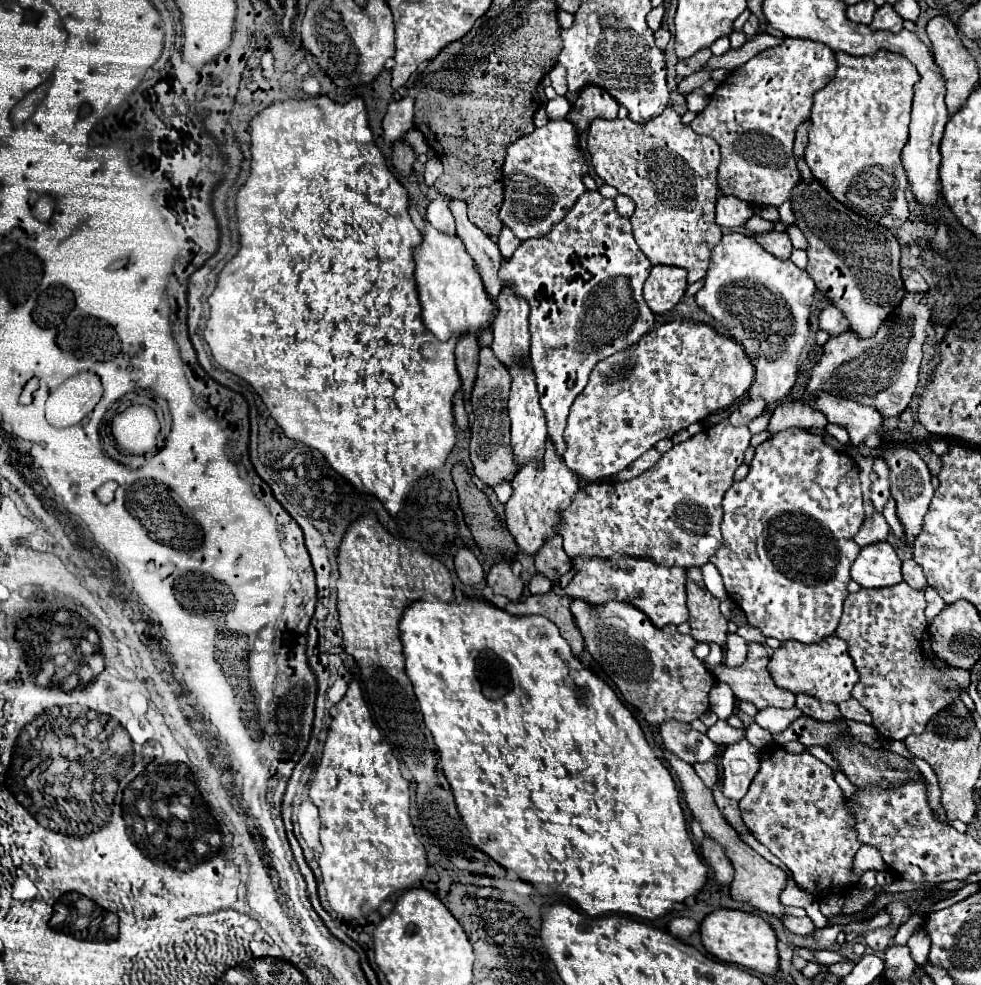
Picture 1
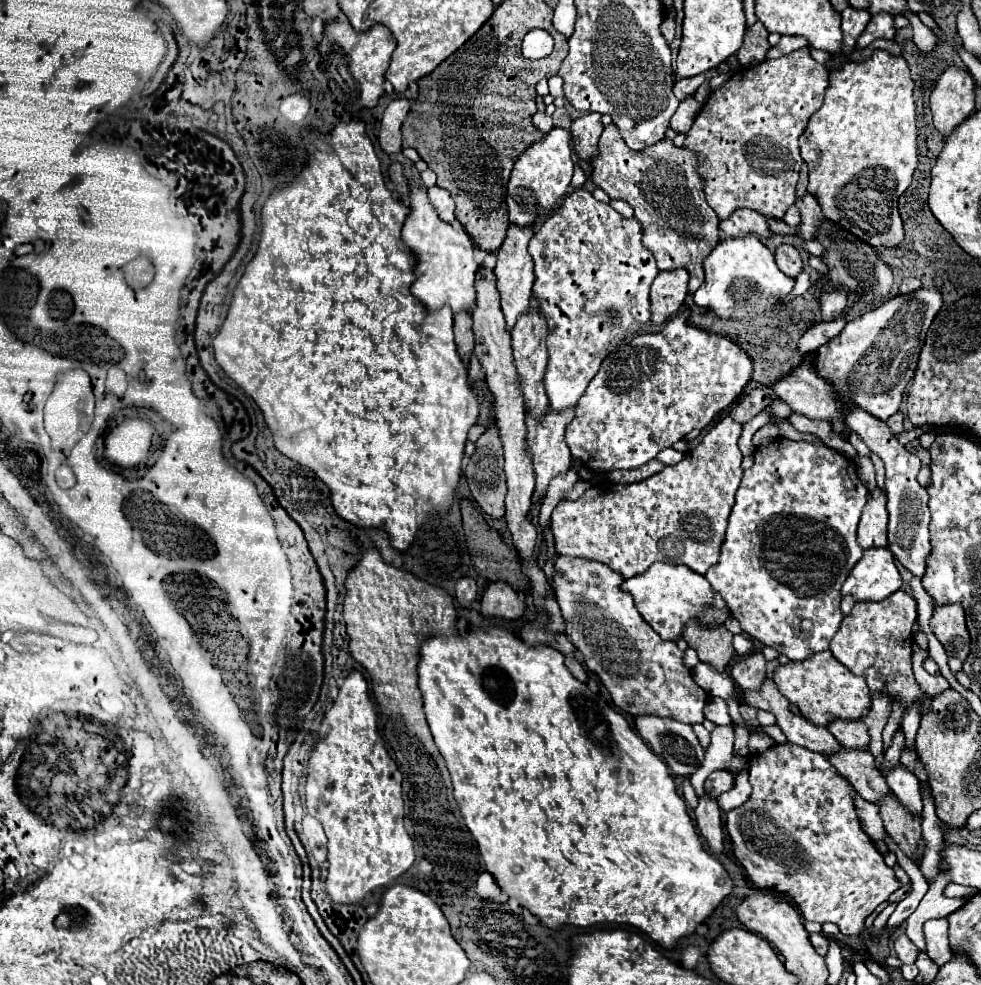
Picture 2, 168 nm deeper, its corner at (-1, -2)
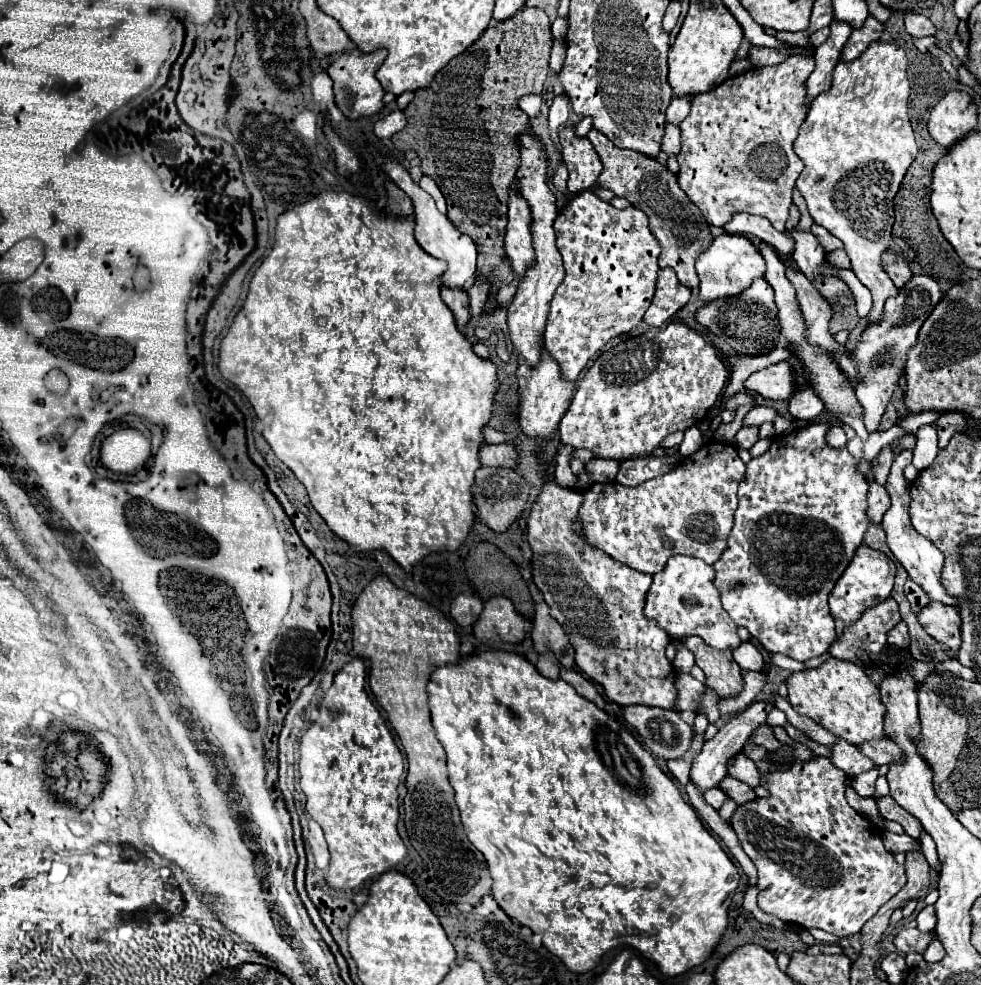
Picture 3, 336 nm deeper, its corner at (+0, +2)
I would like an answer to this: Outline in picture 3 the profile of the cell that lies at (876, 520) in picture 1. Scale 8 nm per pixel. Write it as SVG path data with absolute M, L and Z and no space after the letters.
M871 480L869 482L869 492L867 492L867 518L869 518L869 522L879 526L881 518L887 512L889 506L891 506L891 500L889 500L889 494L887 494L885 486Z

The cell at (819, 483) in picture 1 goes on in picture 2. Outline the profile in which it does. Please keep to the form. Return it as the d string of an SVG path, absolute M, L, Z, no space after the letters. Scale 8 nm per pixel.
M776 438L770 444L756 448L756 452L754 452L754 464L752 464L752 468L744 470L744 478L742 478L740 488L736 492L736 502L734 502L732 512L730 512L726 538L724 538L724 544L722 544L722 550L720 550L720 560L704 574L706 580L712 584L712 588L726 602L726 606L730 610L730 616L738 620L738 624L742 626L742 630L748 636L752 636L754 640L762 642L764 646L776 648L780 654L788 656L790 660L806 660L806 658L810 658L816 652L828 650L828 644L830 644L832 636L838 632L840 622L842 622L840 588L842 588L846 576L850 574L850 570L854 568L854 564L860 560L860 556L864 552L860 548L860 544L856 542L856 528L858 528L860 510L862 510L866 498L868 498L868 490L866 490L866 486L856 476L856 464L852 460L844 458L840 452L830 450L824 444L794 442L794 440Z

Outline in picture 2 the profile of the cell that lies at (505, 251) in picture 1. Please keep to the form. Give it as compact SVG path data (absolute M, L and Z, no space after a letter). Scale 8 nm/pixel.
M510 224L508 236L498 250L498 264L494 268L494 274L498 278L498 292L502 296L502 312L504 312L508 330L512 330L518 316L528 312L528 306L530 306L532 284L534 284L534 262L532 262L532 256L528 254L528 242L530 242L532 234L534 234L534 226L522 228L522 226Z

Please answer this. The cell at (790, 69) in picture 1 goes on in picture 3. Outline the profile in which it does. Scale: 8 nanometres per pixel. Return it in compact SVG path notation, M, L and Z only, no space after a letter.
M789 56L775 66L751 68L739 76L731 76L715 90L691 100L691 112L681 122L681 152L677 156L681 166L679 186L711 226L725 226L735 212L749 212L769 218L779 232L785 232L791 192L803 170L803 162L795 154L793 142L809 110L805 82L813 68L815 60L811 56Z

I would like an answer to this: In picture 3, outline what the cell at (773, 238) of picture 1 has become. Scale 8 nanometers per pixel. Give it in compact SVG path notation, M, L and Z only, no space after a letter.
M787 268L787 280L797 290L797 300L801 304L805 324L809 326L807 338L813 344L819 344L829 354L843 352L845 348L839 346L829 332L829 320L835 316L835 308L829 306L829 302L819 294L819 290L805 278L799 268Z

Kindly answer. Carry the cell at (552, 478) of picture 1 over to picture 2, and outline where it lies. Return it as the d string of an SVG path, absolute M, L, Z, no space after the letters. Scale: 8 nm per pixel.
M546 408L546 414L542 420L536 420L532 416L526 416L526 426L528 426L528 452L532 456L534 462L534 472L536 472L536 490L534 490L534 502L542 500L550 480L556 474L562 474L570 468L570 450L568 444L564 442L564 430L568 426L568 422L572 422L574 418L574 408L566 408L562 412L556 412L552 408Z

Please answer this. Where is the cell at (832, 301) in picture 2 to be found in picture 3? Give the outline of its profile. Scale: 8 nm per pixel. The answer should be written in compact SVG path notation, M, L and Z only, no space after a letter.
M791 230L793 238L795 238L795 264L801 268L801 272L811 280L819 280L821 278L821 268L825 264L825 250L823 246L817 242L817 238L811 232L797 232Z

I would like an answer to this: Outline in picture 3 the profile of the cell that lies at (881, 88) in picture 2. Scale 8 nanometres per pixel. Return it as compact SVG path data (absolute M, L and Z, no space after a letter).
M871 42L869 48L855 62L839 62L833 72L833 86L819 94L811 102L811 110L799 136L793 144L797 156L805 168L797 178L797 190L807 200L809 214L817 224L837 236L851 258L851 268L857 278L871 290L873 308L869 322L875 322L883 314L883 304L889 296L899 292L891 282L889 274L881 266L881 256L891 248L893 228L893 198L899 184L917 156L915 134L909 120L909 80L907 80L907 58L901 46L889 42Z

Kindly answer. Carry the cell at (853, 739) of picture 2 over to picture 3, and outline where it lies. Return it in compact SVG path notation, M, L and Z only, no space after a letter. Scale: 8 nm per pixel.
M877 738L877 740L871 740L871 742L863 742L863 746L857 746L857 748L863 756L871 758L877 766L903 760L901 748L889 738Z

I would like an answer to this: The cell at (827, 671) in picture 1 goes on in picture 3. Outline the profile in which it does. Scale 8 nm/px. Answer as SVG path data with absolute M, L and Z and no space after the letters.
M829 656L817 668L793 672L787 680L791 706L815 720L819 726L835 736L845 738L849 744L861 744L871 738L883 738L883 716L885 706L879 696L879 688L867 678L863 668Z

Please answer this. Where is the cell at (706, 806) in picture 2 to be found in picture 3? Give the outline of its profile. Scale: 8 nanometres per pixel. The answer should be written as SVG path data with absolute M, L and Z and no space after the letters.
M753 702L747 710L739 712L737 716L733 716L733 718L715 734L715 738L711 738L711 740L705 742L701 754L695 758L693 768L691 768L691 782L697 786L697 790L699 790L701 794L707 792L707 790L711 790L711 788L715 788L715 786L721 782L721 778L727 776L727 760L741 752L741 748L743 748L743 744L747 742L747 738L749 738L749 734L751 734L753 728L765 724L765 718L767 718L767 714L769 714L771 708L773 708L773 706L767 704L767 702Z

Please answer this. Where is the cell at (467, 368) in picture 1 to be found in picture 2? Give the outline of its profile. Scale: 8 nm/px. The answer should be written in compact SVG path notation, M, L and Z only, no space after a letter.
M456 312L454 314L454 336L460 358L468 364L468 358L474 350L474 334L472 334L472 314L470 312Z

